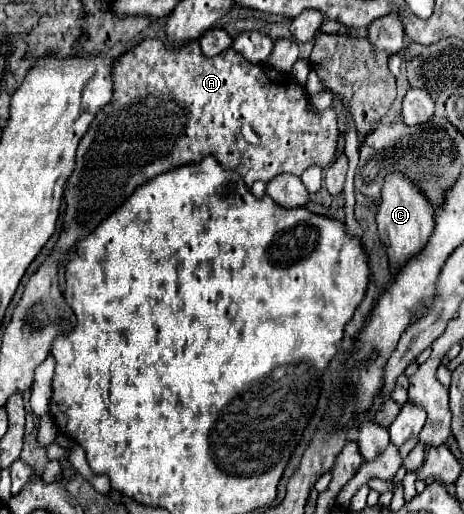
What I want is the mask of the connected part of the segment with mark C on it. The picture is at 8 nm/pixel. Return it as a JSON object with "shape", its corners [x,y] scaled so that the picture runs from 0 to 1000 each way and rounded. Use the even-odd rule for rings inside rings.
{"shape":[[[838,337],[821,368],[821,391],[813,403],[813,438],[825,481],[838,496],[843,527],[856,527],[881,500],[903,492],[933,453],[933,399],[925,395],[920,379],[873,344],[873,337]]]}

